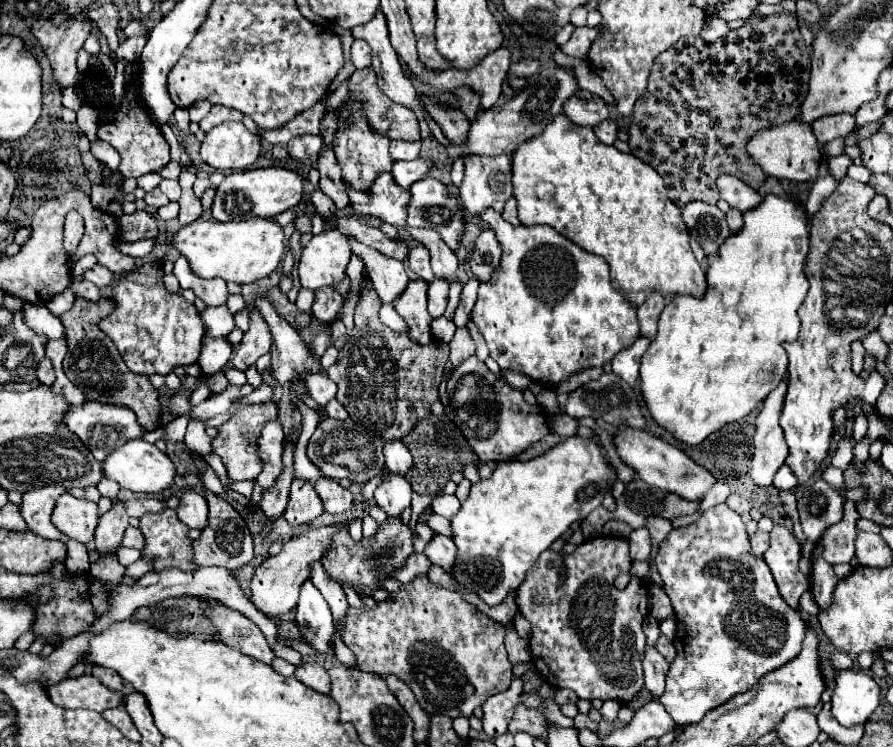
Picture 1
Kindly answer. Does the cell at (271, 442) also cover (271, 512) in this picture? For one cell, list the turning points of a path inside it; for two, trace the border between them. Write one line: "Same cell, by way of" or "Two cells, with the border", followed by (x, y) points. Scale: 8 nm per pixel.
Two cells, with the border (264, 491), (275, 488), (276, 482), (279, 480), (280, 474), (285, 470), (285, 464), (283, 461), (285, 445)

